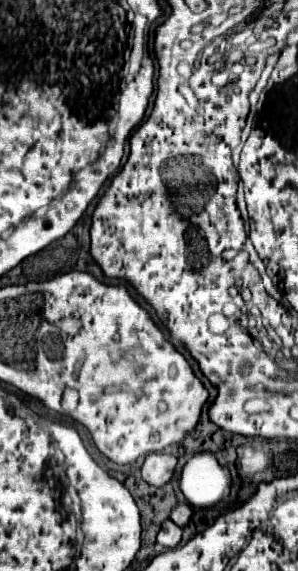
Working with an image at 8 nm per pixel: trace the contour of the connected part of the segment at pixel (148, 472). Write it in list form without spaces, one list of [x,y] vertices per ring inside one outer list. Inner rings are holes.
[[[150,454],[142,464],[142,478],[152,486],[164,486],[172,476],[178,458],[172,454]]]

